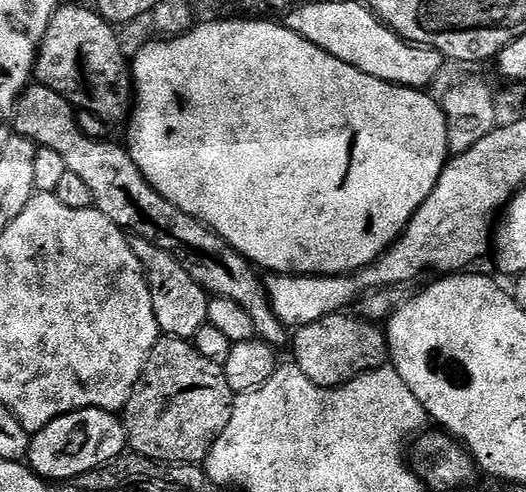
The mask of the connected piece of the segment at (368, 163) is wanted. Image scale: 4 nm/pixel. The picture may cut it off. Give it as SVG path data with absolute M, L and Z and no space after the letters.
M234 17L231 21L206 21L203 25L201 22L195 24L194 28L188 32L181 33L179 37L157 40L148 42L135 57L134 54L132 57L132 112L128 117L128 126L130 125L128 148L132 159L136 163L136 167L140 167L144 179L148 179L148 183L154 186L154 190L160 195L164 195L164 199L168 199L168 203L180 207L180 211L184 211L188 215L197 217L199 221L203 221L209 229L222 236L241 257L253 263L259 270L265 271L265 269L270 269L266 271L269 271L271 274L289 273L304 277L340 277L353 275L359 269L365 269L366 266L370 265L384 250L389 249L401 237L402 232L408 227L412 215L416 215L416 211L424 203L424 199L428 199L428 195L432 195L432 191L442 174L442 169L446 166L446 162L451 156L446 116L441 104L435 98L433 101L429 97L429 92L421 89L410 89L407 85L393 85L384 79L376 79L372 75L364 75L364 71L360 71L356 67L352 67L348 63L328 55L328 51L316 47L316 43L308 43L308 39L304 39L299 33L289 29L285 23L278 22L277 25L274 21L241 21L240 18Z

